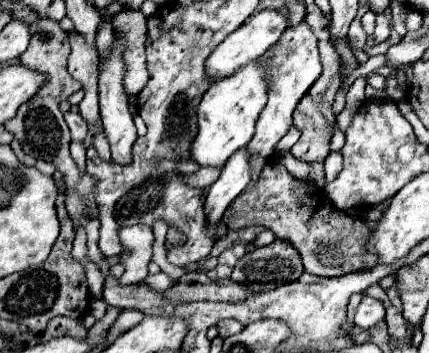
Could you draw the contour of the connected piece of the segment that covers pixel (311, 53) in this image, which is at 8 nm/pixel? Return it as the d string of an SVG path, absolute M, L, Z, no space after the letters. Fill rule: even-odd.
M300 22L300 26L296 26L296 30L286 30L282 34L282 38L278 40L278 44L272 46L264 54L264 58L270 58L270 62L272 62L272 74L268 78L268 94L270 96L268 96L268 104L264 106L264 110L256 122L254 138L248 144L248 150L252 152L252 182L250 182L250 186L256 182L262 166L272 162L270 156L276 152L274 146L290 130L292 112L294 112L296 104L306 94L306 90L312 86L312 82L316 82L318 76L322 74L322 64L320 64L320 56L318 56L318 38L310 30L308 22Z

